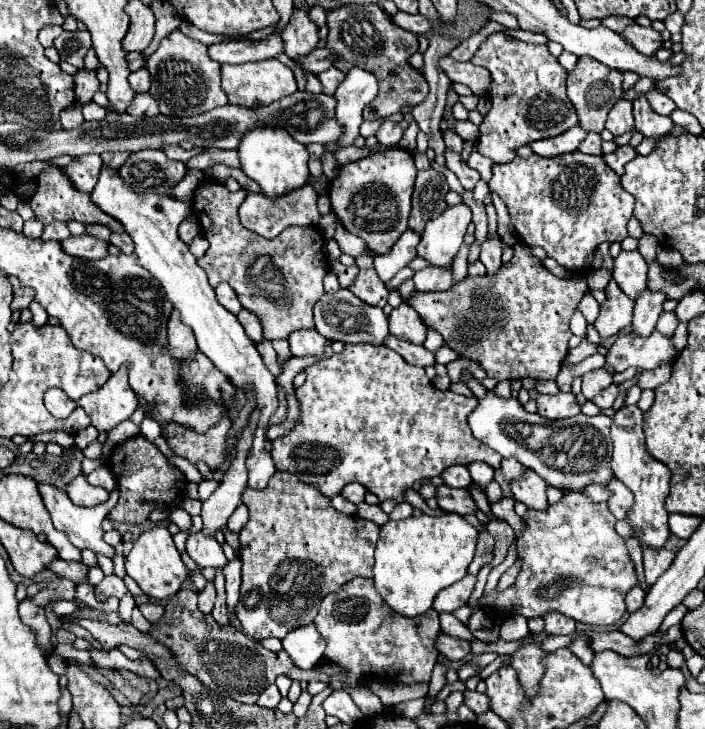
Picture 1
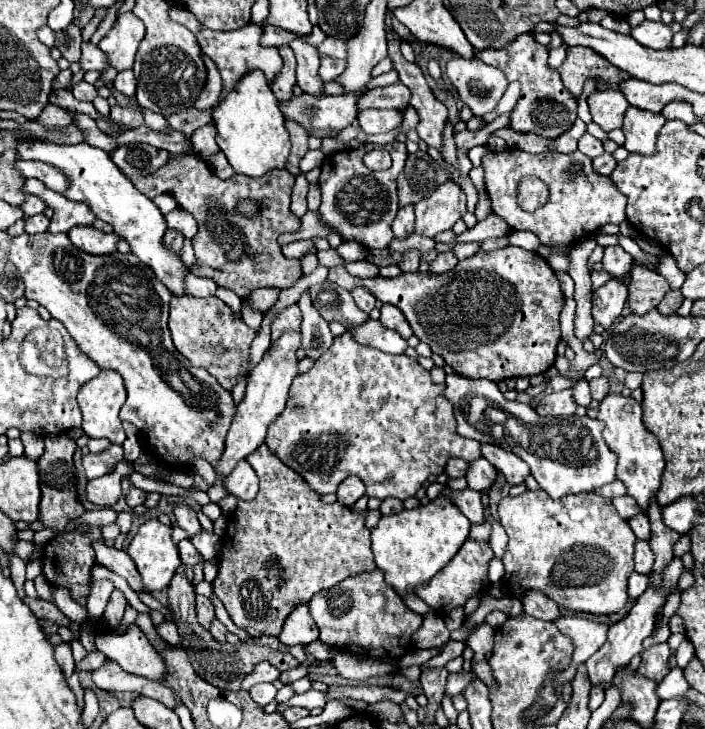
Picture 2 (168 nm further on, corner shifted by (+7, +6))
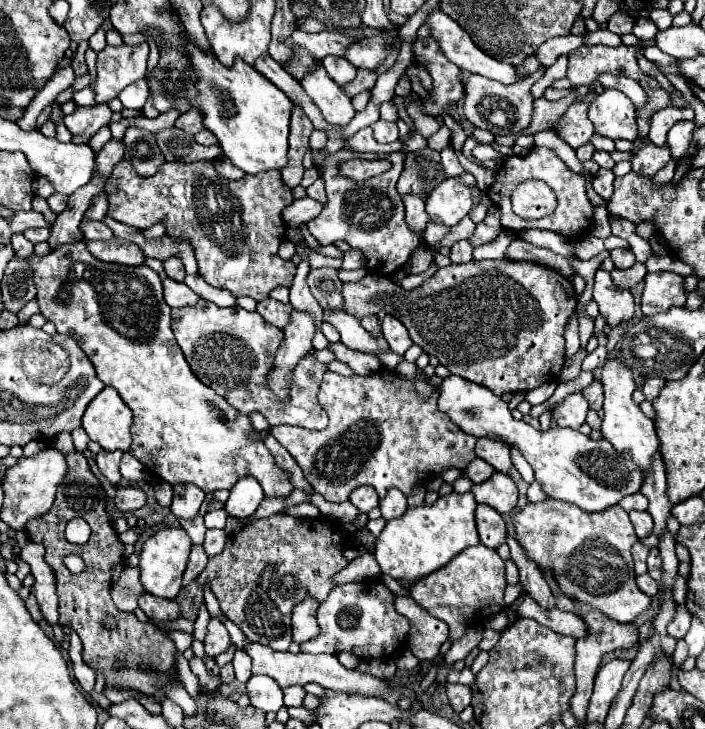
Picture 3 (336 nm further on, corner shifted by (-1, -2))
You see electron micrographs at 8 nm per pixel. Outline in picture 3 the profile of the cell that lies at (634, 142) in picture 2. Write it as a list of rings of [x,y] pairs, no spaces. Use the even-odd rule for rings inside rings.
[[[646,140],[646,144],[632,156],[632,172],[652,178],[664,164],[668,164],[670,158],[670,148],[658,148],[652,142]]]

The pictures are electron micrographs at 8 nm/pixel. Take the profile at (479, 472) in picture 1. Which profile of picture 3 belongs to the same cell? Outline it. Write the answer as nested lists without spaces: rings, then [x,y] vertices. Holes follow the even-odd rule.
[[[494,472],[486,482],[474,484],[472,494],[476,496],[478,504],[486,504],[502,516],[510,514],[518,502],[518,488],[514,480],[504,472]]]

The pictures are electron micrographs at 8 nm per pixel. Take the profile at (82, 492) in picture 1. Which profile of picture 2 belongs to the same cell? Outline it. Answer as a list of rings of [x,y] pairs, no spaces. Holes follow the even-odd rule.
[[[125,459],[121,460],[116,465],[114,472],[110,472],[102,478],[88,480],[86,498],[94,504],[100,504],[100,506],[114,504],[122,496],[122,488],[120,488],[122,477],[131,475],[133,472],[133,465]]]

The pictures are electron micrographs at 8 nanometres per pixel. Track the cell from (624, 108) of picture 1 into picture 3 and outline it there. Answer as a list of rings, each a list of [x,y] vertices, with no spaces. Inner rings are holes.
[[[604,90],[598,94],[588,108],[588,118],[600,136],[612,140],[634,140],[638,136],[636,108],[632,100],[618,90]]]

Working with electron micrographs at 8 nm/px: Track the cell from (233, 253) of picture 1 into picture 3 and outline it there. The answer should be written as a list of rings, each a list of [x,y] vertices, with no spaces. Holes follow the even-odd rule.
[[[120,160],[116,164],[112,176],[106,180],[108,194],[108,216],[122,224],[134,226],[138,230],[146,230],[156,222],[164,220],[166,234],[172,238],[188,240],[194,248],[194,256],[198,260],[198,268],[202,278],[216,286],[232,292],[234,296],[250,296],[256,302],[268,298],[270,290],[276,286],[292,286],[296,264],[290,260],[282,260],[278,256],[278,246],[284,238],[284,222],[280,218],[282,208],[292,204],[292,190],[286,188],[280,180],[278,170],[266,170],[258,174],[246,174],[244,178],[232,182],[222,178],[212,162],[164,162],[154,176],[140,176],[132,168],[128,160]]]

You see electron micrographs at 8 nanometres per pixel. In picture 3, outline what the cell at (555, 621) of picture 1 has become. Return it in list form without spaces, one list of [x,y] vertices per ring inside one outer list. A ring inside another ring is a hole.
[[[508,536],[508,538],[506,538],[506,544],[510,546],[510,556],[512,556],[514,564],[518,566],[520,582],[522,582],[524,590],[526,590],[538,604],[546,604],[544,608],[552,608],[552,606],[554,606],[552,592],[550,592],[546,580],[542,578],[542,572],[538,570],[538,566],[526,556],[524,548],[518,544],[518,540],[516,540],[514,536]]]

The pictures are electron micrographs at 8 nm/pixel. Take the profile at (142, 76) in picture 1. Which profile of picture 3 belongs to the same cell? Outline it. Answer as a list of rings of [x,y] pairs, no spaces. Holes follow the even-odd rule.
[[[138,80],[130,86],[126,86],[122,92],[120,92],[120,102],[124,108],[132,108],[132,110],[142,110],[144,102],[148,100],[150,92],[148,92],[148,86],[146,86],[146,80]]]

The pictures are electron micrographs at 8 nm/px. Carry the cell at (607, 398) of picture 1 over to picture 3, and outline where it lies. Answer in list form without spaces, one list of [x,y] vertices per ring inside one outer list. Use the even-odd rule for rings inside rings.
[[[594,380],[590,386],[586,386],[584,390],[582,390],[582,394],[584,394],[584,398],[588,400],[588,404],[590,404],[590,408],[592,410],[602,410],[602,384],[600,384],[600,380]]]

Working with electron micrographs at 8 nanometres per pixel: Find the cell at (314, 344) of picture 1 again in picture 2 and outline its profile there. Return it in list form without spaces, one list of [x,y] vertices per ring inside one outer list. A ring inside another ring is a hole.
[[[296,304],[288,306],[272,322],[272,340],[276,342],[282,336],[282,332],[286,332],[286,330],[300,332],[300,324],[302,324],[302,312],[300,312],[300,308]]]

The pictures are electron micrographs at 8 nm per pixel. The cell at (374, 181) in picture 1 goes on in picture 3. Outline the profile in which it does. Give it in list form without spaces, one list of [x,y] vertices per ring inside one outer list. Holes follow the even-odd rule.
[[[312,150],[314,164],[320,168],[322,180],[326,184],[328,204],[324,210],[308,222],[310,234],[318,240],[318,244],[334,244],[336,240],[344,240],[350,244],[350,248],[360,250],[366,258],[366,266],[370,272],[380,276],[390,276],[392,272],[400,270],[412,256],[412,252],[424,242],[424,236],[418,232],[412,232],[404,220],[404,204],[396,190],[398,176],[402,172],[404,154],[392,152],[392,154],[370,154],[370,152],[350,152],[350,150],[338,150],[336,154],[324,156],[320,150]],[[352,158],[364,158],[364,160],[388,160],[392,164],[390,170],[372,176],[364,182],[354,182],[348,178],[338,176],[338,164]]]

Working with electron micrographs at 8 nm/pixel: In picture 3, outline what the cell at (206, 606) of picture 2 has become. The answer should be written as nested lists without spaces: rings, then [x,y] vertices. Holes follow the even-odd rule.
[[[210,620],[210,624],[208,624],[208,636],[204,640],[206,654],[210,658],[216,658],[218,654],[226,652],[230,646],[232,646],[232,640],[230,640],[230,634],[228,634],[226,626],[220,620]]]

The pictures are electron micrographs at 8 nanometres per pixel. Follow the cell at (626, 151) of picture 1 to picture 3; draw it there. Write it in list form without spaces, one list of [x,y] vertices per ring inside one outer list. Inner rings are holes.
[[[598,170],[598,174],[594,176],[594,190],[604,198],[604,200],[610,200],[614,188],[612,188],[612,182],[614,182],[614,174],[612,170]]]

